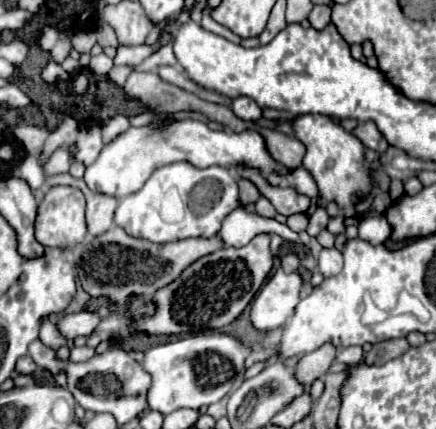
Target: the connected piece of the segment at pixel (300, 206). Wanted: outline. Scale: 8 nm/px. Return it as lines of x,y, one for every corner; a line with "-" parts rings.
236,168
236,172
238,172
240,176
252,180
252,182
258,186
260,194
266,196
266,198
272,202
272,206
276,208
276,212
282,214
282,216
286,216
286,218
292,216
292,214
302,214
302,212
306,212
306,210
310,208
310,198
304,196
304,194
298,194
298,192
296,192
294,188
290,188
290,186
288,186
288,188
270,186
270,184
264,180
264,176
260,176
260,172
256,172
256,170

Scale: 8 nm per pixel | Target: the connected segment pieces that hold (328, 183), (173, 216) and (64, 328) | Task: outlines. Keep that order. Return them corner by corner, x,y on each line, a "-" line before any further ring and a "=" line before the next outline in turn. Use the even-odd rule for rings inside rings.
314,114
296,116
292,120
292,130
294,130
294,136
306,146
306,156
302,166
316,180
322,200
326,202
334,200
338,202
340,208
346,210
354,206
354,198
360,198
372,192
374,186
364,166
364,146
352,132
346,132
328,116
314,116
=
174,162
156,168
138,192
122,198
118,202
114,222
130,236
166,244
194,236
216,236
222,220
238,206
238,182
226,168
212,166
200,170
190,162
=
76,312
62,316
56,322
56,328
68,342
72,342
78,336
90,336
100,320
102,320
100,312

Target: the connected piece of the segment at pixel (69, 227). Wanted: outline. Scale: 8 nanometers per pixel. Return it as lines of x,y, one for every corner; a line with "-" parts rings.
54,186
46,192
40,202
40,220
36,220
36,240
46,248
74,248
86,238
86,220
84,220
86,198
80,188
74,186

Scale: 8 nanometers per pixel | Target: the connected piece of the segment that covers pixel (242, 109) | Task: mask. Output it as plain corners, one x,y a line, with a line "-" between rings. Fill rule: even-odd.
240,96
240,98
232,100
230,108
232,108
232,112
234,112
238,118
242,118
242,120
258,120
258,118
262,116
260,106
258,106
252,98
248,98
248,96

